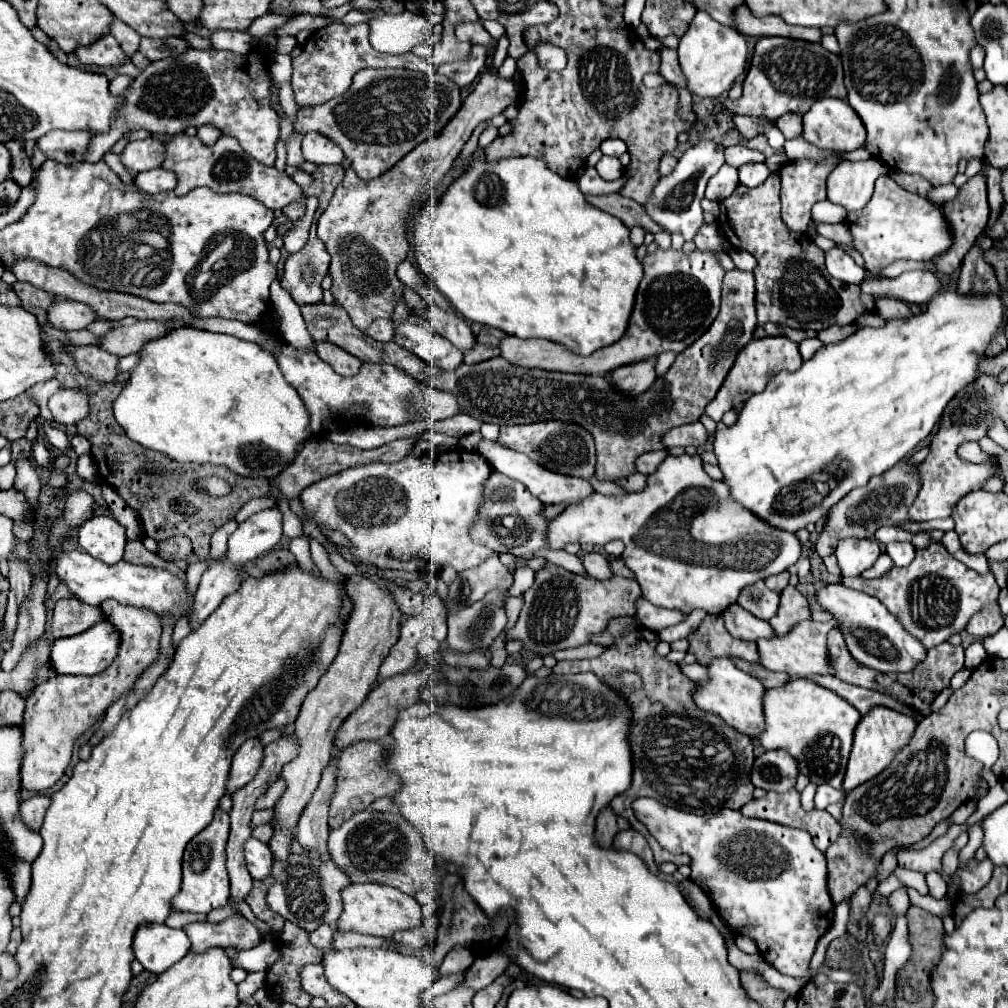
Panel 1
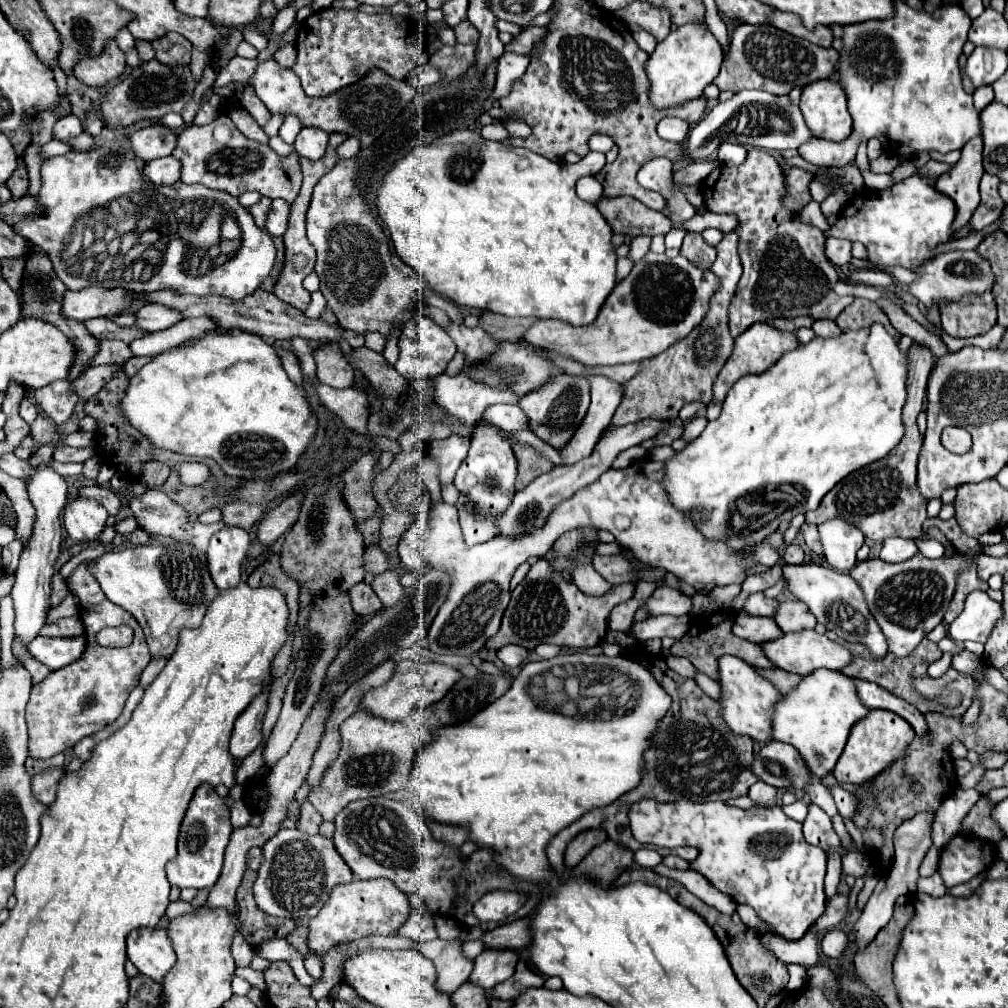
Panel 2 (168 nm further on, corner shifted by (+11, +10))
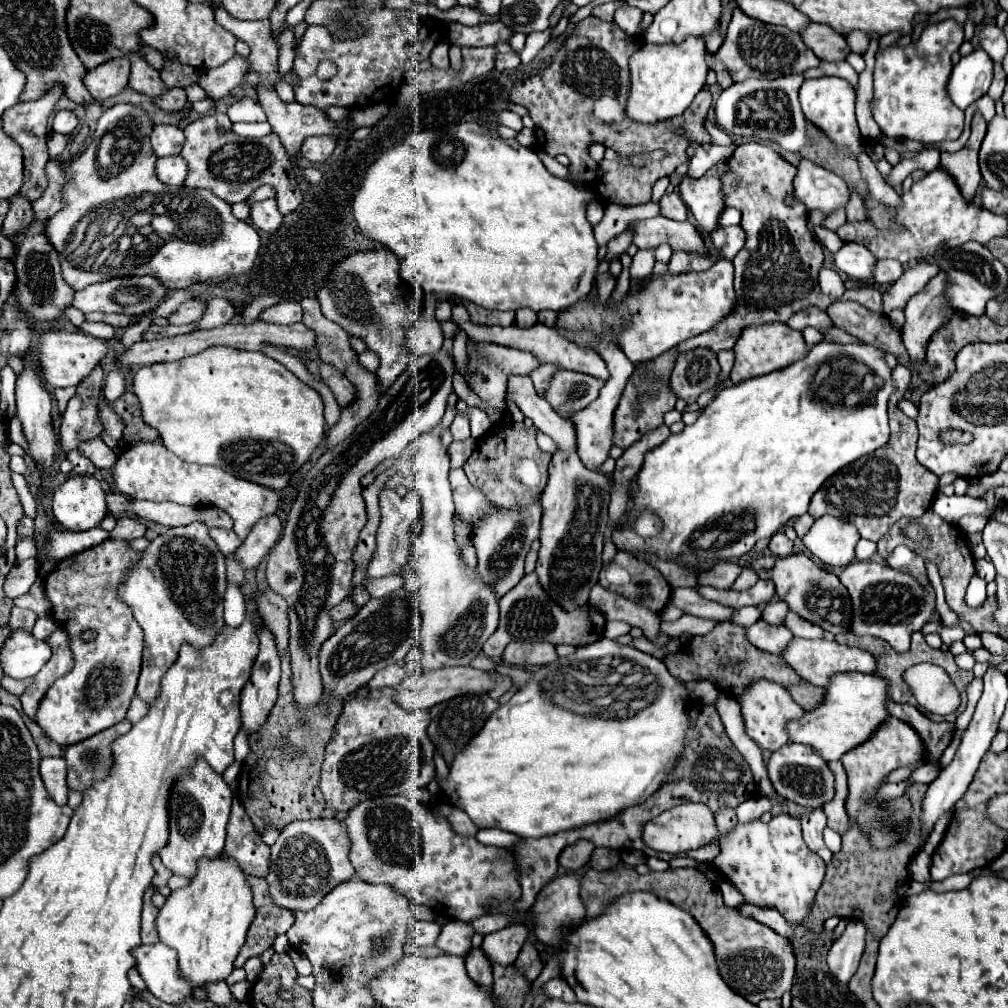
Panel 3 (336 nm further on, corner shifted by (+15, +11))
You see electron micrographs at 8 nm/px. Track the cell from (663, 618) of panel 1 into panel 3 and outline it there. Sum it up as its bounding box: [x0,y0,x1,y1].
[668,587,734,623]

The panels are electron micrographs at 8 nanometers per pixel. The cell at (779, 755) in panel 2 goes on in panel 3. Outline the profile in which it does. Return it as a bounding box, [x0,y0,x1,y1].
[768,743,834,809]

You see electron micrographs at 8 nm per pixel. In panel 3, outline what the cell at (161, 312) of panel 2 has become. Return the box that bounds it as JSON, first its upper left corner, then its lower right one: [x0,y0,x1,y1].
[168,299,206,325]

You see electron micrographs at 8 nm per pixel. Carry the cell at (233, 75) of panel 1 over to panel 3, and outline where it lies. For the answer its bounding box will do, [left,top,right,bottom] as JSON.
[154,89,186,111]

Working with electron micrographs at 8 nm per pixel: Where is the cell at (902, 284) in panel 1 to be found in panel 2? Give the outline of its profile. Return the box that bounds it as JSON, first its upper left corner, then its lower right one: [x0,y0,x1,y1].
[908,250,994,306]

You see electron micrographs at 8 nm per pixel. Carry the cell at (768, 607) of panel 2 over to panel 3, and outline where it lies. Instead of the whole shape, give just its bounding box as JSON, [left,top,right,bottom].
[762,601,788,625]

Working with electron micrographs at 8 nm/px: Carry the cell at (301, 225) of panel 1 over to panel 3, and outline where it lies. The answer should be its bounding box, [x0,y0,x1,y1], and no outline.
[250,199,284,233]

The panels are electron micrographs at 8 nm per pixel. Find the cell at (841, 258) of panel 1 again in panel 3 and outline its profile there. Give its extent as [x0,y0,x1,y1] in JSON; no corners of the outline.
[834,243,876,281]

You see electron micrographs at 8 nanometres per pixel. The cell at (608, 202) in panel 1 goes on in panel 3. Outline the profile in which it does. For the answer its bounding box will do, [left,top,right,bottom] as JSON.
[634,215,710,253]

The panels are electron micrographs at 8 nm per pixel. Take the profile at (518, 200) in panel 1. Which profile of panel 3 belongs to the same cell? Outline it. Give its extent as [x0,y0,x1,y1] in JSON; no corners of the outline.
[352,123,598,311]

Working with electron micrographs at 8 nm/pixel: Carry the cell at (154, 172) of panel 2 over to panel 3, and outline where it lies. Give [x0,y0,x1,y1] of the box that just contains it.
[156,155,188,185]

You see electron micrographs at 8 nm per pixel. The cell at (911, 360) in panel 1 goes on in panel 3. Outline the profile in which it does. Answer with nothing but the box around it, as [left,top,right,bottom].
[610,341,895,561]

